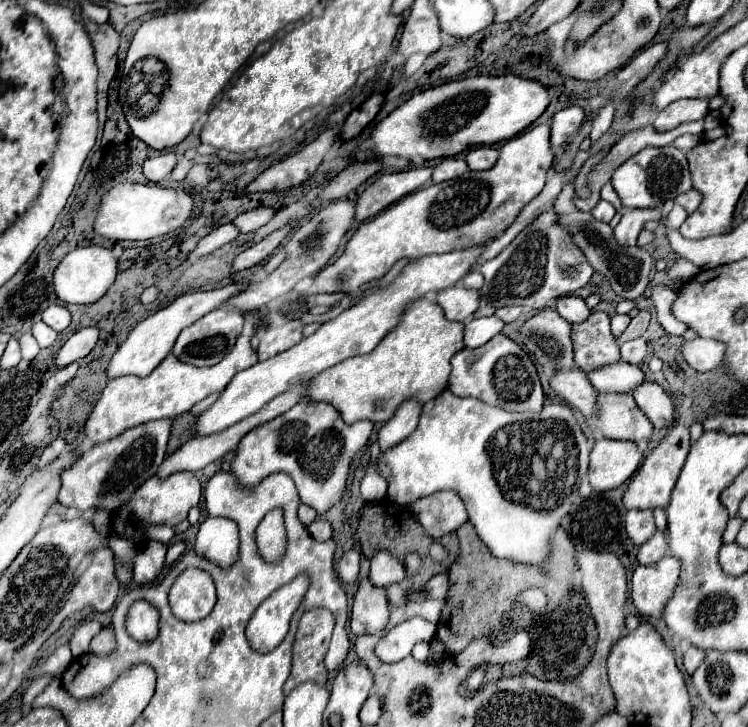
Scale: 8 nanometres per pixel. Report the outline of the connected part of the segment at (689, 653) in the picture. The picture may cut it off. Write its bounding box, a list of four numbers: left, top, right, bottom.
[682,646,704,674]

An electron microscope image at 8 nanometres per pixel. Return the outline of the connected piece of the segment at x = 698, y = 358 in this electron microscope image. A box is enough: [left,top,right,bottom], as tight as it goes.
[682,338,724,370]

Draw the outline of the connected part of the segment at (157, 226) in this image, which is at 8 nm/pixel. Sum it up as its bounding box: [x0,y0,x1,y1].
[94,184,194,240]

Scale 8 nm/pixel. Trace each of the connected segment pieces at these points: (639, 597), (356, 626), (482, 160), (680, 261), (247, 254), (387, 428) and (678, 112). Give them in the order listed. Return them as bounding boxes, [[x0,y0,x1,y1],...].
[[632,554,680,618],[350,578,388,634],[464,146,498,170],[666,258,698,288],[234,222,294,270],[378,402,422,450],[654,100,708,132]]

